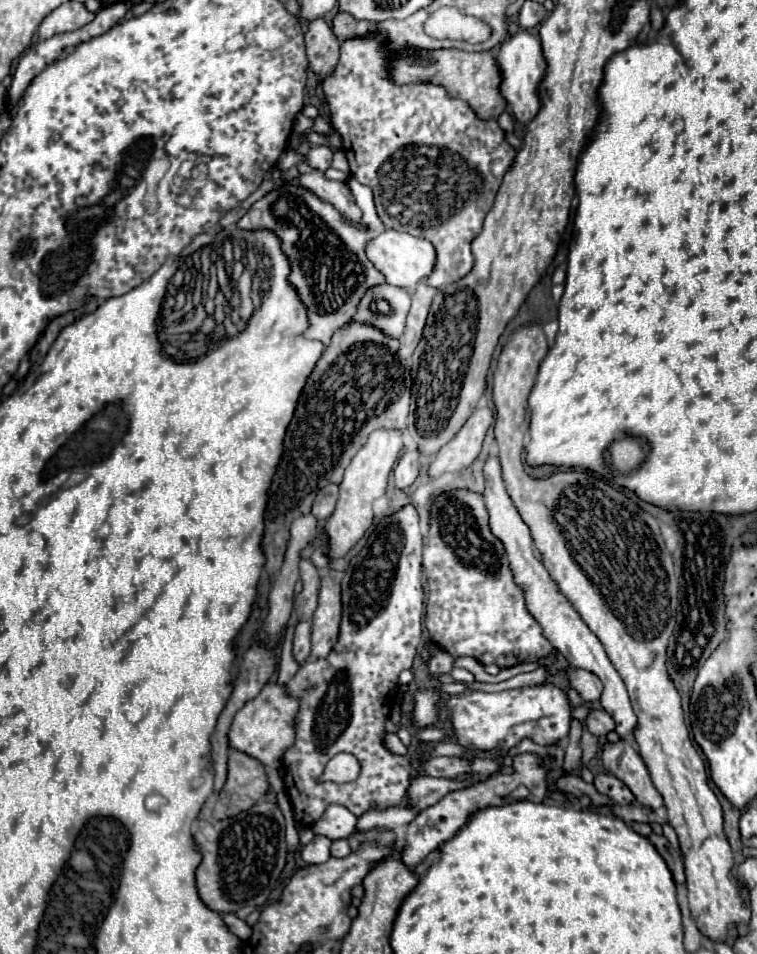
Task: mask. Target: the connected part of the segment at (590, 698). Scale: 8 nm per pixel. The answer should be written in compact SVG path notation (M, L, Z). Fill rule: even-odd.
M573 668L573 670L569 670L567 680L581 694L581 698L585 702L597 702L601 698L603 686L601 686L601 680L593 672L587 672L587 670L581 670L581 668Z

